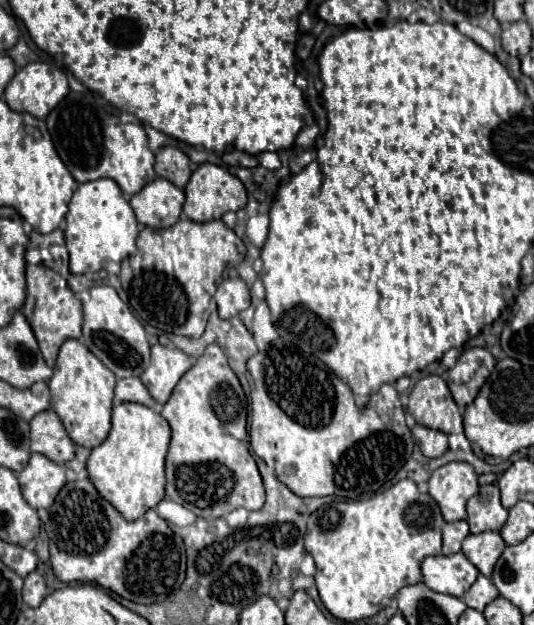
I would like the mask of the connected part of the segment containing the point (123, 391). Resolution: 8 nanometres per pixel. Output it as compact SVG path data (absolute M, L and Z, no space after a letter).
M137 376L117 380L113 402L115 404L121 404L121 402L139 402L139 404L145 404L145 406L157 410L155 400L151 398L151 394L147 392L147 388L143 386L143 382Z

